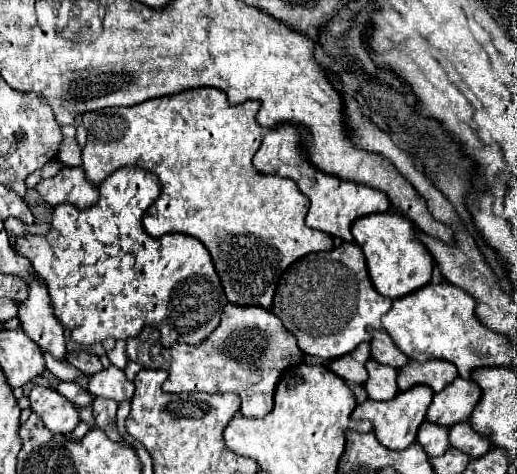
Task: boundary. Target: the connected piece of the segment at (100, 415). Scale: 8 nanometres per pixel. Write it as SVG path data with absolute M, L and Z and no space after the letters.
M96 397L94 401L96 401L96 403L94 403L92 407L94 407L96 425L98 425L112 441L124 443L124 439L122 439L122 435L118 433L118 427L116 427L116 407L118 407L118 403L112 401L112 399L104 399L104 397Z

